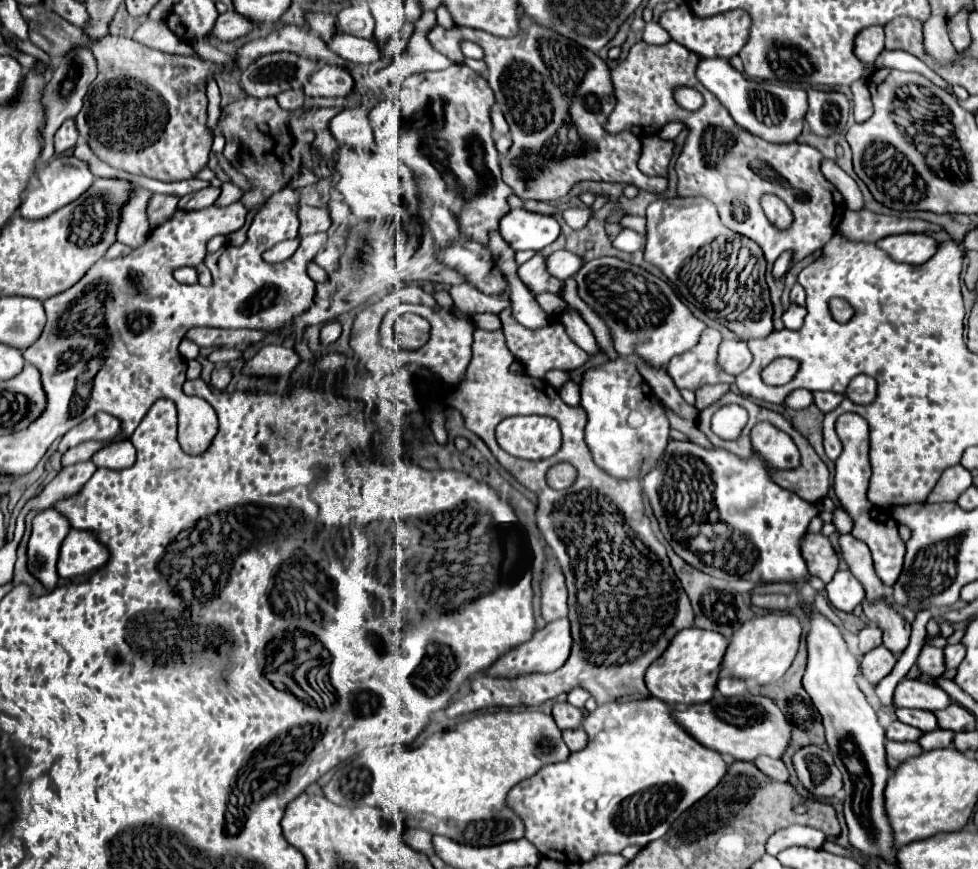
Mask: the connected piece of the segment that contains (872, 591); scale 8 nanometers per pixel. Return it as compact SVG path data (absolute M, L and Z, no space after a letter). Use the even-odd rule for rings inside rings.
M840 534L838 538L840 550L842 550L842 558L846 560L850 572L862 582L862 586L866 588L866 598L874 600L878 596L886 596L886 600L900 612L904 614L904 618L908 622L914 620L914 610L906 608L906 606L898 606L892 600L892 588L886 588L880 578L874 574L874 566L872 566L872 556L868 546L864 546L864 542L860 542L858 538L852 538L852 534Z

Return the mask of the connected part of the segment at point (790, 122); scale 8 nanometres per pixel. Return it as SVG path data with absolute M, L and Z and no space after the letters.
M724 58L700 60L696 76L704 84L704 88L710 90L720 100L720 104L730 112L734 122L746 128L750 134L778 144L778 142L794 142L802 132L802 122L808 108L806 90L790 84L768 84L748 80L744 74L734 70L730 62Z

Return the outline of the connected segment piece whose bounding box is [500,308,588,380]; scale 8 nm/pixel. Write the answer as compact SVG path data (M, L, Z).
M506 308L502 314L502 330L504 330L504 336L506 336L506 344L508 344L508 350L522 362L524 366L524 372L532 378L538 378L538 380L544 380L546 372L548 370L572 370L572 368L578 368L582 366L586 360L588 360L588 354L578 348L570 338L568 334L564 332L564 326L560 322L554 322L550 326L544 326L544 328L536 328L536 330L528 330L524 328L522 324L518 324L514 318L512 318L512 310Z

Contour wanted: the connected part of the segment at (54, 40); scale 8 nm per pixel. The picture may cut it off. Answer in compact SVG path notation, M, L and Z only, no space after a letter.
M20 6L22 16L30 24L30 40L40 46L50 56L64 56L68 50L74 50L76 46L88 46L92 50L92 56L98 64L98 78L88 88L88 94L84 96L84 106L76 118L76 126L80 136L88 142L92 152L106 164L118 170L126 170L130 174L140 174L148 178L156 178L162 182L176 182L194 178L198 170L202 170L208 162L210 146L212 146L212 134L206 128L206 108L208 98L206 96L206 84L216 74L224 72L220 64L212 60L204 60L200 56L176 56L166 54L162 50L148 48L132 38L112 36L100 38L100 42L88 42L84 38L84 32L58 14L52 14L48 6Z

